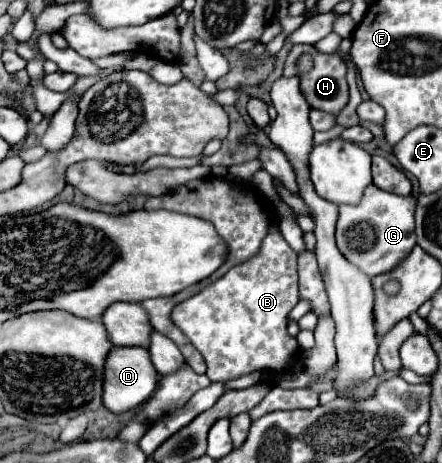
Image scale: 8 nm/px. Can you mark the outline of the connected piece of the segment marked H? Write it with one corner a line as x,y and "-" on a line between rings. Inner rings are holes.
294,45
294,49
288,53
288,59
286,59
286,65
284,65
284,75
286,77
294,77
294,75
300,77
300,89
302,89
308,105
314,107
314,109
338,115
346,107
346,103
350,99
348,83
346,83
346,63
342,61
340,55
318,53
312,45
-
302,55
310,55
312,57
312,69
308,73
300,73
298,71
298,59

